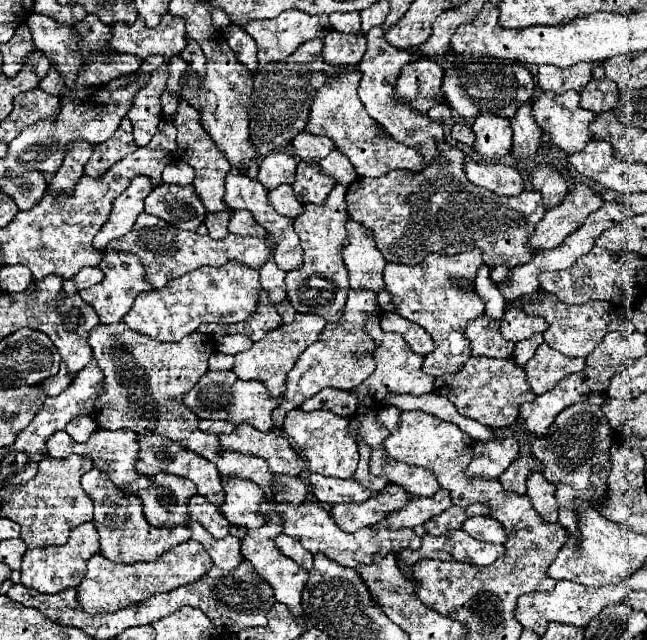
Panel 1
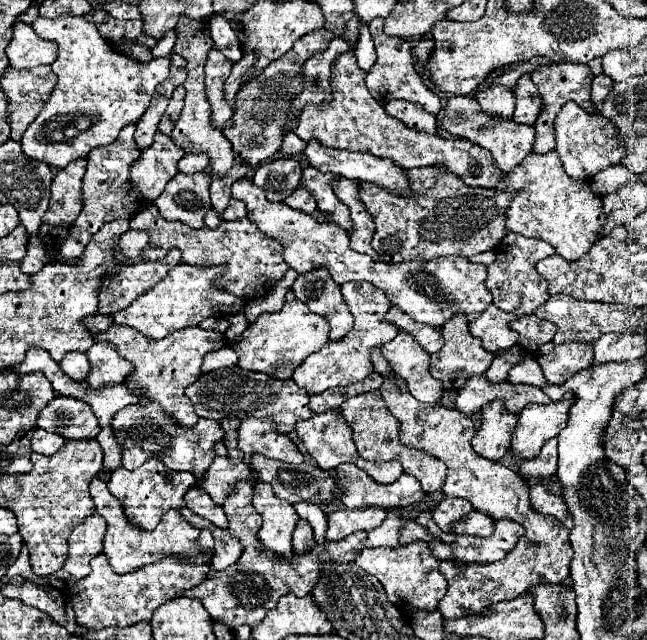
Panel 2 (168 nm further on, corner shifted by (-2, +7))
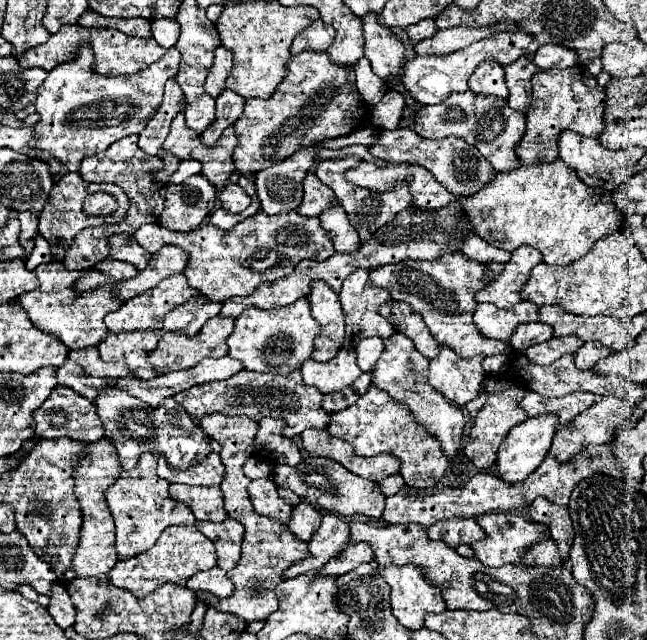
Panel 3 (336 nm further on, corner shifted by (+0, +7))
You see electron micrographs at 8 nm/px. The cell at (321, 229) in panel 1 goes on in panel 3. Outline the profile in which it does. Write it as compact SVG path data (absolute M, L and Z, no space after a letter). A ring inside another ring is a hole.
M312 280L310 294L306 296L310 302L312 316L320 322L322 332L316 340L316 360L330 360L338 348L344 344L344 312L338 300L338 294L322 280Z

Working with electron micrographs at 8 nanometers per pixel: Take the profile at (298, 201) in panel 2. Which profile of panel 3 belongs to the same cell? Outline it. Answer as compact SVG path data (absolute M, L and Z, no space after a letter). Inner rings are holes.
M308 172L308 176L304 178L304 198L296 212L302 216L318 216L318 212L322 212L322 208L326 208L326 204L336 204L336 202L338 200L336 200L332 188L322 184L316 174Z

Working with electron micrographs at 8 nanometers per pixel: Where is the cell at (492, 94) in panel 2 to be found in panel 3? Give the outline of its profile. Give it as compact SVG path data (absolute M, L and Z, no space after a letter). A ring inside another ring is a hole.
M494 62L480 64L476 68L476 72L472 74L468 86L470 86L470 90L474 94L496 96L496 98L508 100L508 88L506 88L506 80L504 80L504 68L494 64Z

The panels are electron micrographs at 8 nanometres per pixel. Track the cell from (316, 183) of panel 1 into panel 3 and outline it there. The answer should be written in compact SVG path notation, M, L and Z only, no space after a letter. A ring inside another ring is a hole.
M342 204L330 206L318 218L320 218L322 228L328 232L330 240L334 242L336 252L356 252L358 250L360 246L358 232L352 228Z

